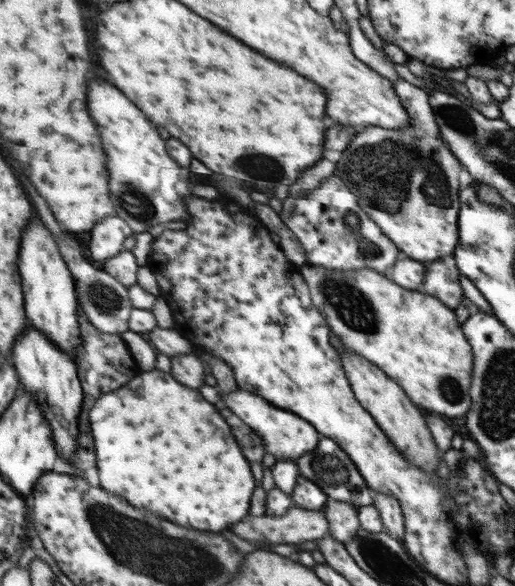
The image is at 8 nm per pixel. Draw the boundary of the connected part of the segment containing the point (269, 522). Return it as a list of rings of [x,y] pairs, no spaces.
[[[291,508],[285,516],[247,516],[231,528],[243,540],[299,544],[303,540],[319,540],[327,534],[327,520],[323,512]]]

